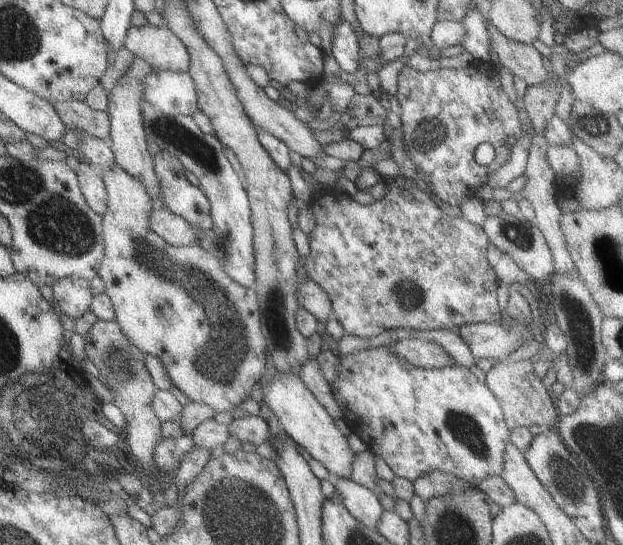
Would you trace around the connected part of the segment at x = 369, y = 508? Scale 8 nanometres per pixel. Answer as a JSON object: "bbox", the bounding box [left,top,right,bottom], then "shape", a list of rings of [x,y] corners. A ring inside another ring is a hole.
{"bbox":[332,478,384,529],"shape":[[[332,478],[335,491],[340,494],[342,505],[361,524],[375,529],[384,513],[384,509],[370,487],[352,481],[348,478]]]}

